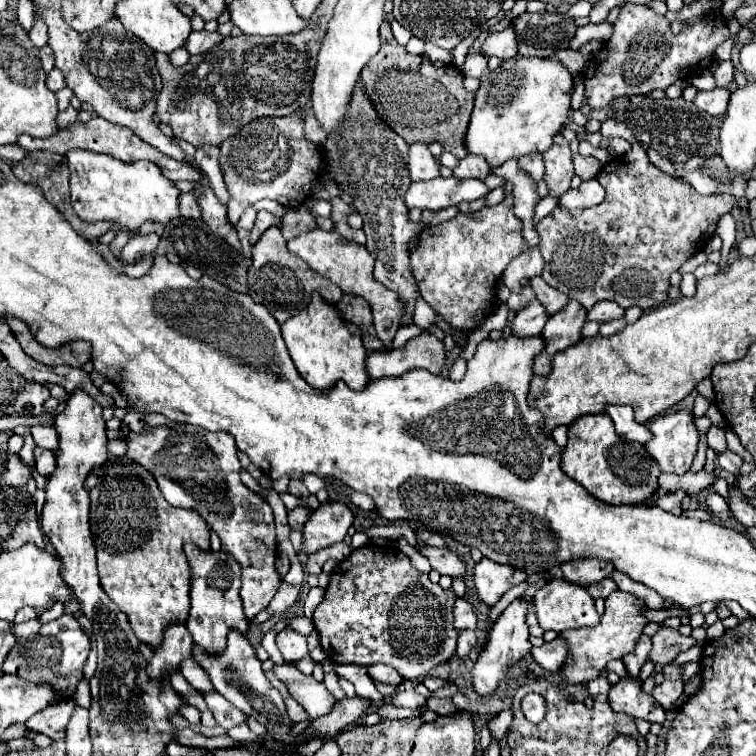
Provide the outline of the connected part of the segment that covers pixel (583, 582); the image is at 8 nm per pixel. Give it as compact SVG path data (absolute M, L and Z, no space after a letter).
M573 559L573 561L561 565L561 575L569 583L589 587L589 585L599 583L605 577L609 577L613 573L613 569L615 567L611 563L605 563L601 559Z

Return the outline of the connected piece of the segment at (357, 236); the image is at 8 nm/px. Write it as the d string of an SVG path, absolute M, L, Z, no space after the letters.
M339 197L329 199L331 203L331 221L333 221L333 231L341 233L345 239L353 239L357 243L365 243L365 233L363 231L355 231L347 225L347 217L349 217L349 205L343 203Z

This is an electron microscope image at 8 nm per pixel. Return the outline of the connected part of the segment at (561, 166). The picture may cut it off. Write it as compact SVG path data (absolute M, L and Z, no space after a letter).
M561 133L553 137L553 145L543 153L545 163L545 181L549 185L549 193L555 197L561 197L573 179L573 163L571 163L571 151L569 143Z

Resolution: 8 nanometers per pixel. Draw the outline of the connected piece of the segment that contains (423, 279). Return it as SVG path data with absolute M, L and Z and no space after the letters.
M507 193L499 205L483 207L479 213L457 213L451 221L425 227L419 245L411 253L411 269L421 297L461 335L477 329L497 307L497 279L509 261L529 245L523 239L521 221L513 215L513 195Z

